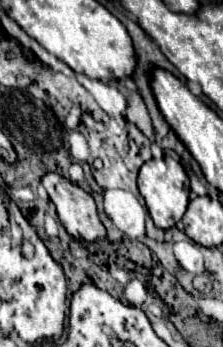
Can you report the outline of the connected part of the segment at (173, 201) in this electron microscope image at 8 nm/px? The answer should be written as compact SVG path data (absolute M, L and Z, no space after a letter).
M167 156L163 160L145 162L139 170L137 184L139 184L141 196L145 198L145 206L149 210L149 216L153 218L157 228L169 230L183 218L183 214L187 210L187 202L189 202L189 178L177 160Z

